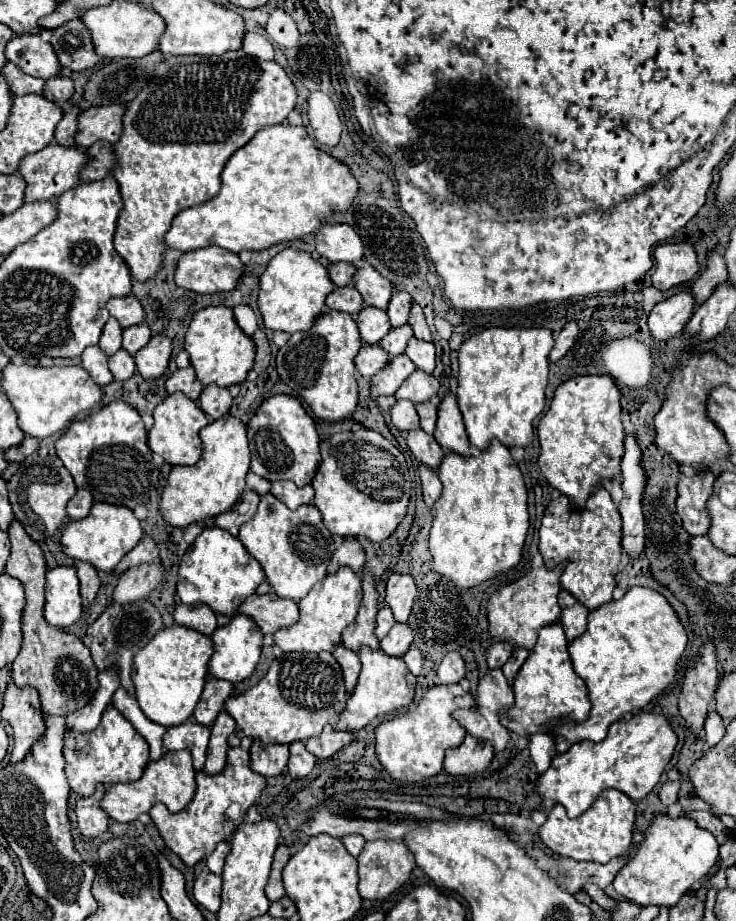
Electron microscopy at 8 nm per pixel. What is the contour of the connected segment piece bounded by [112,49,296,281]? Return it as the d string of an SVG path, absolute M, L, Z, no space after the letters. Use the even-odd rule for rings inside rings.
M242 49L228 51L220 57L172 55L164 57L164 61L154 67L148 85L126 105L122 137L112 145L112 153L118 161L116 169L112 169L112 177L118 181L124 203L116 221L114 249L126 261L134 279L146 281L162 267L162 255L166 251L162 235L170 229L176 213L212 199L220 189L220 173L230 155L266 125L284 123L294 105L296 87L286 71L276 61L250 57Z

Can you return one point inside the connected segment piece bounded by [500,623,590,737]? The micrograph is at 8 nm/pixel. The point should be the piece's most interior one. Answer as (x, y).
(547, 691)

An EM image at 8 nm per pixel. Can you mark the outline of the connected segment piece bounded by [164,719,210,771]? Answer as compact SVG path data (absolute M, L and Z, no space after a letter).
M188 719L184 725L172 727L164 735L164 747L168 751L178 751L178 749L190 749L194 769L202 771L204 761L206 761L206 747L210 739L210 729Z

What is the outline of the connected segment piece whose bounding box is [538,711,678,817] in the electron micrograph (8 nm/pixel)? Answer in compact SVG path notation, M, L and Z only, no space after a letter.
M642 711L630 721L616 721L600 743L578 741L566 753L552 757L552 765L538 779L538 793L544 799L562 803L568 817L582 815L604 789L618 789L632 801L640 801L660 781L676 745L678 737L670 721L664 715Z

